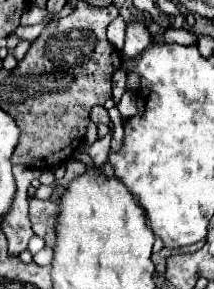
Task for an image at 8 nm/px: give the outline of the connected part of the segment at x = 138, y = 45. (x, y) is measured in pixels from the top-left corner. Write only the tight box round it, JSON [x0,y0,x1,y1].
[123,23,149,57]

